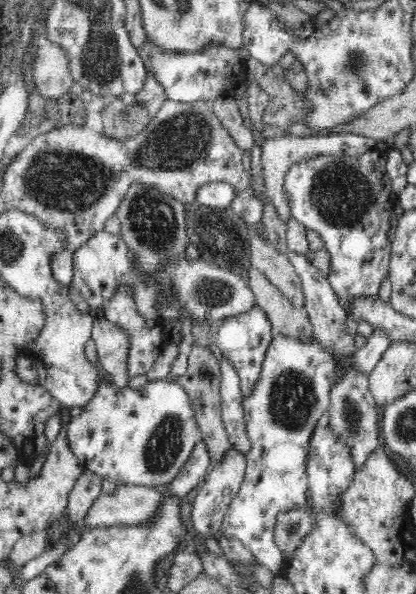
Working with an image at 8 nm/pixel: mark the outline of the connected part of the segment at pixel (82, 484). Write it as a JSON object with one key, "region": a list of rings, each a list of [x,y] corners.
{"region":[[[82,469],[74,488],[68,496],[68,510],[66,515],[73,525],[82,523],[92,502],[98,497],[102,489],[102,477],[92,470]]]}

